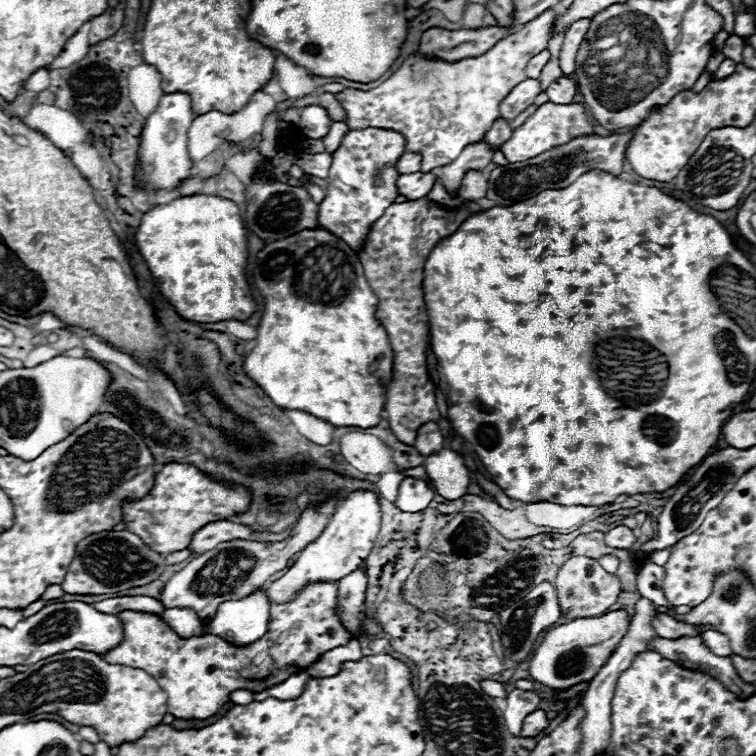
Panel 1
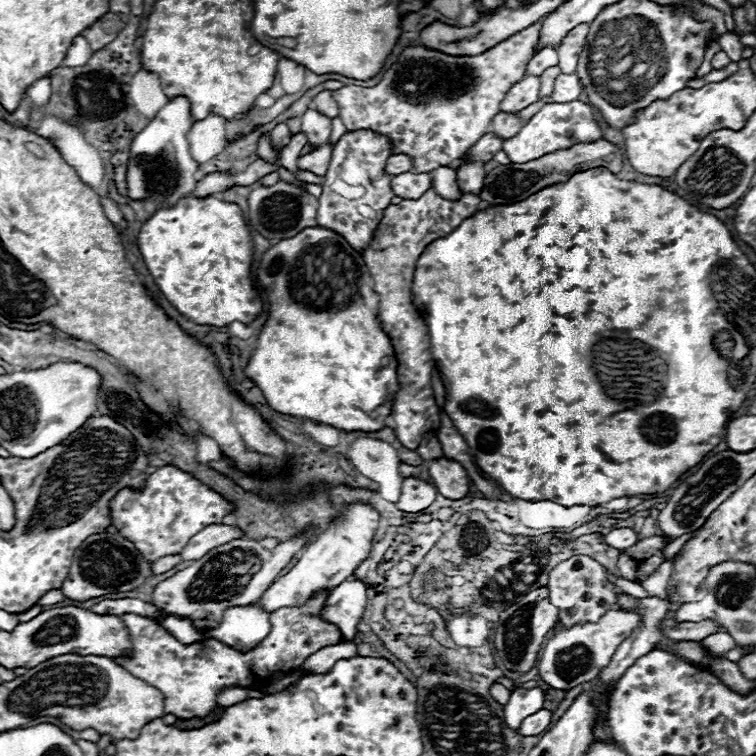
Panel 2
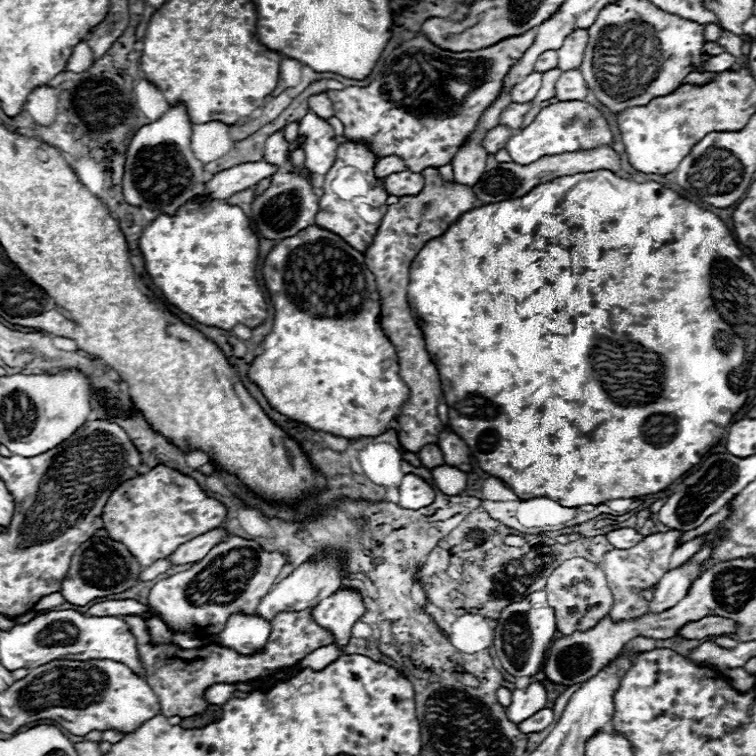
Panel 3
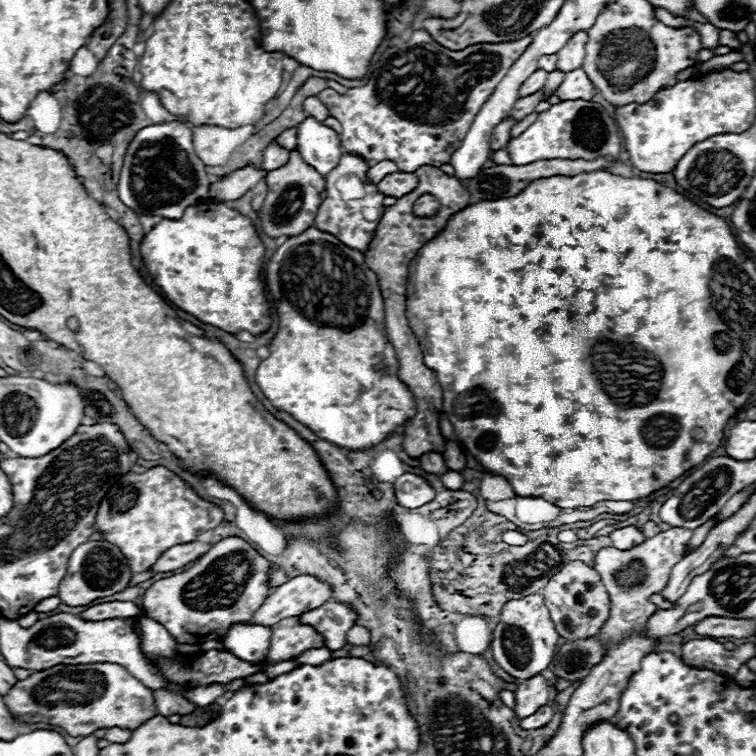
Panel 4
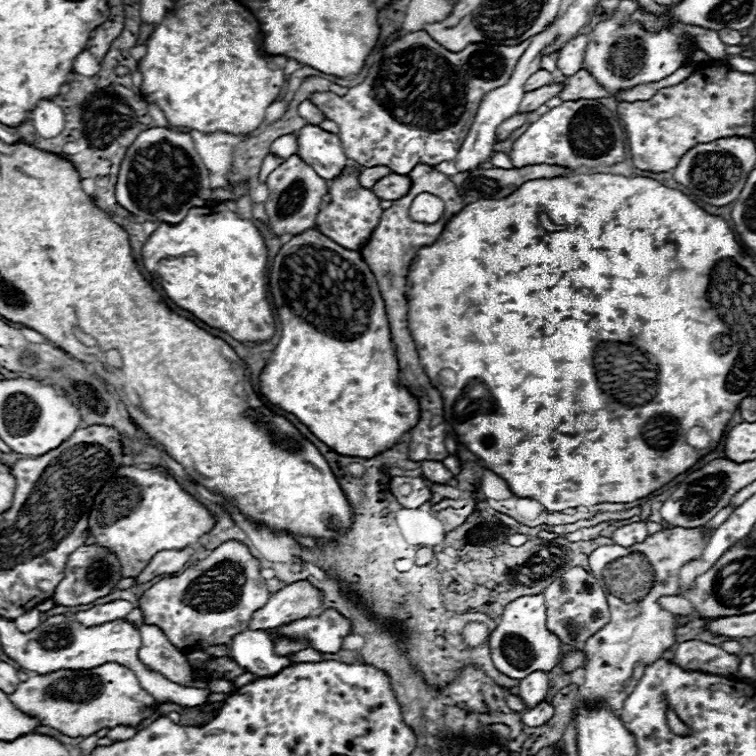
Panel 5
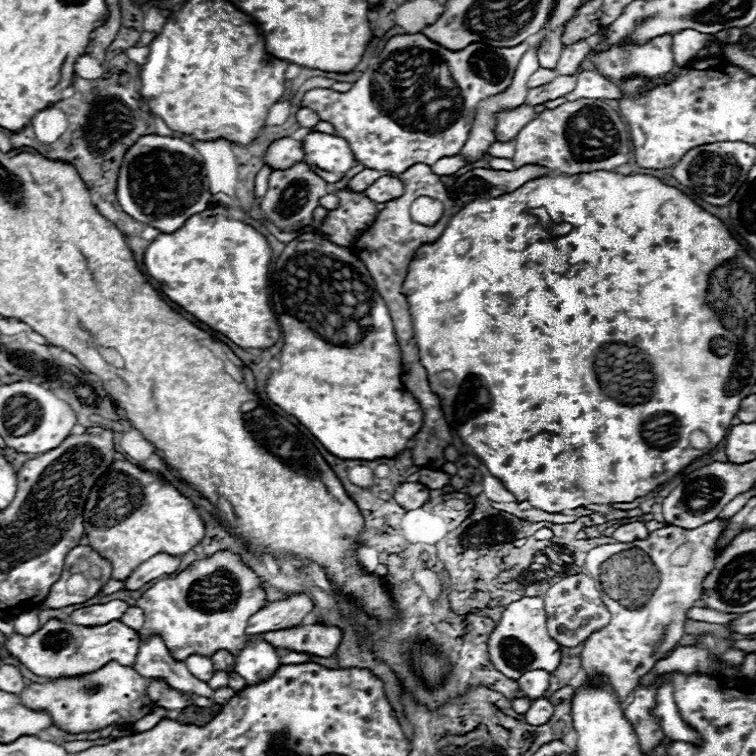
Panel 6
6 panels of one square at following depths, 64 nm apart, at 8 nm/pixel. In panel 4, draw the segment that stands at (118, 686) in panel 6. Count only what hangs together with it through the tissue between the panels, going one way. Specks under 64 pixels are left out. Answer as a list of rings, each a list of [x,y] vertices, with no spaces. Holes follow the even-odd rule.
[[[96,662],[88,666],[52,666],[52,670],[38,670],[32,672],[26,680],[18,680],[8,694],[2,696],[10,716],[22,722],[48,722],[60,726],[70,736],[88,736],[100,728],[124,728],[136,730],[142,722],[149,720],[156,714],[154,692],[145,687],[124,667],[107,662]]]

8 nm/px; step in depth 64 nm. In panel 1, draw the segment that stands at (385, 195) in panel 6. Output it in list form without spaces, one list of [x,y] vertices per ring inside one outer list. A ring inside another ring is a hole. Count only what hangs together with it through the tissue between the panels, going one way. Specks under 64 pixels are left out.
[[[412,172],[412,174],[402,174],[398,178],[398,190],[410,200],[420,200],[428,196],[434,188],[436,176],[432,172]]]

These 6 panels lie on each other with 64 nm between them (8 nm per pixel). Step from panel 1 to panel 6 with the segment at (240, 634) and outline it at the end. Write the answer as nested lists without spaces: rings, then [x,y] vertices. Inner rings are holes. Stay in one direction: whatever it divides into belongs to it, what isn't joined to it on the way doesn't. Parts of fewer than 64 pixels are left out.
[[[254,636],[254,640],[248,640],[240,654],[234,656],[234,668],[242,678],[246,678],[248,686],[258,684],[268,680],[280,668],[280,654],[270,642]]]

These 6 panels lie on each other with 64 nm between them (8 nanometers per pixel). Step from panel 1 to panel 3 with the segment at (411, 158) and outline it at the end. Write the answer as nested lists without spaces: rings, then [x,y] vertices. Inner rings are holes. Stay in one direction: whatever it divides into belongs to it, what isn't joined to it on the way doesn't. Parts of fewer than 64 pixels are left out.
[[[386,156],[382,158],[378,164],[376,164],[376,176],[378,178],[386,178],[390,174],[396,174],[396,172],[404,172],[406,170],[406,164],[402,158],[396,158],[396,156]]]

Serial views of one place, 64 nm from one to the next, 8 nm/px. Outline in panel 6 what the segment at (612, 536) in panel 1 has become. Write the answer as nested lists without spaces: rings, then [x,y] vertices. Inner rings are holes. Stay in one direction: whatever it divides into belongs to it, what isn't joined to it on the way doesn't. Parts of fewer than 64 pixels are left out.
[[[632,522],[632,524],[620,526],[612,536],[614,536],[616,542],[628,544],[628,542],[634,542],[634,540],[644,540],[644,538],[648,538],[648,534],[650,532],[646,530],[644,522]]]

